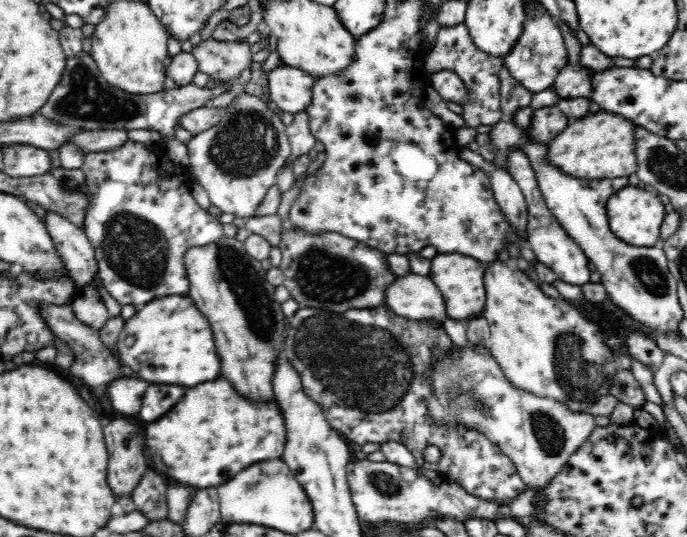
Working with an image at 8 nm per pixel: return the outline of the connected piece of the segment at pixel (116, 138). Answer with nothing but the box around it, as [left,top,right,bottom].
[69,129,128,153]

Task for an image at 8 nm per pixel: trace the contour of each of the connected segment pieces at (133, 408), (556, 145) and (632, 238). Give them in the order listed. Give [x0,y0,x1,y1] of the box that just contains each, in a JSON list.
[[108,378,150,417],[547,110,637,179],[607,185,664,247]]

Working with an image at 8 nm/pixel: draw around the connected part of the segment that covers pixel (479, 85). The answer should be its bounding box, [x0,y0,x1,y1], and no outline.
[424,23,503,129]

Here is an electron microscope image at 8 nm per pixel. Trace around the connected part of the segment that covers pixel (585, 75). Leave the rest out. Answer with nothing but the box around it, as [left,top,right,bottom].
[552,62,593,102]

